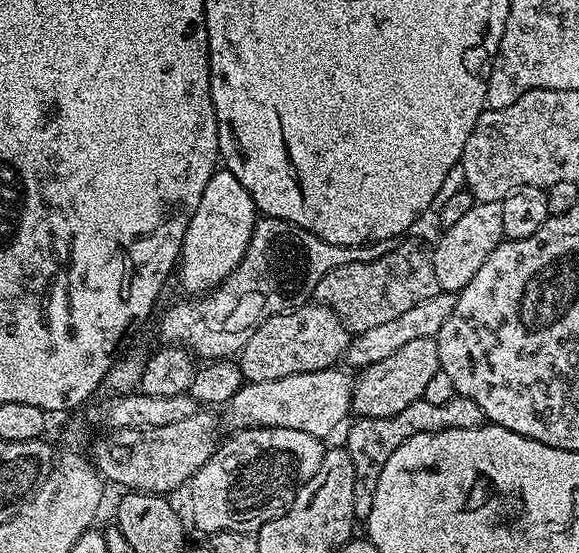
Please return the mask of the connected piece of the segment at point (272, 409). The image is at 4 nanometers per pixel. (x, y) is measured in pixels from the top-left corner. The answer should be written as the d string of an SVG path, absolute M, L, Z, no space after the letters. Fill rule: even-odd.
M340 367L295 373L282 379L249 381L241 384L230 402L230 408L236 416L237 426L240 427L293 429L306 431L306 435L314 435L317 439L328 439L340 424L343 426L349 420L352 408L352 383L353 378L347 377Z

